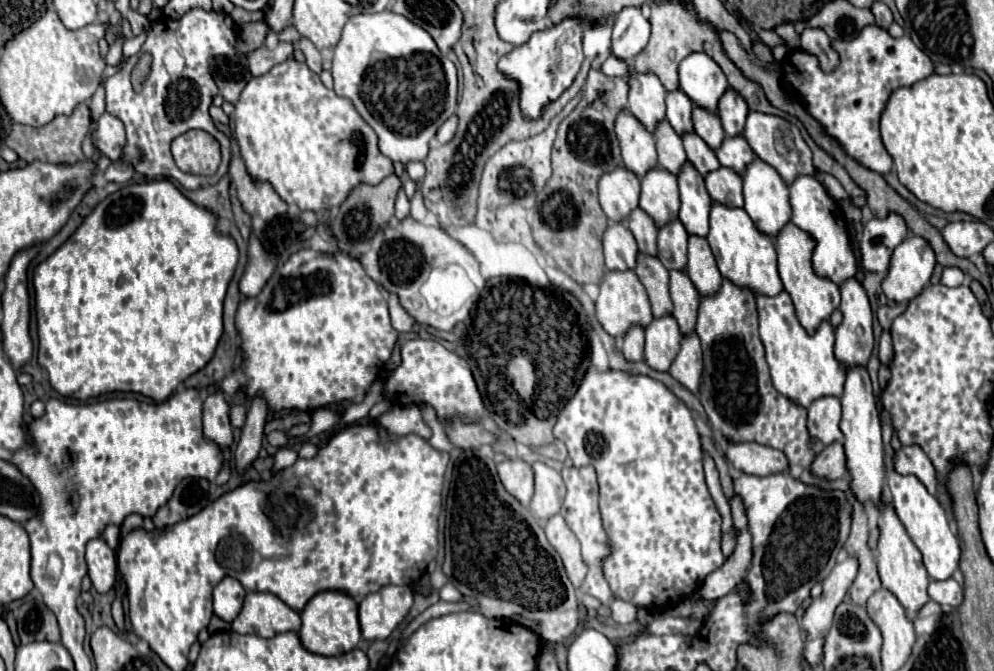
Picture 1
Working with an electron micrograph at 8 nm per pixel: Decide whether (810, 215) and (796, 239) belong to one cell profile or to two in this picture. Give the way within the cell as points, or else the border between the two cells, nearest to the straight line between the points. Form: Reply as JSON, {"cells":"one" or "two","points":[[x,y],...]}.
{"cells":"two","points":[[790,221],[801,228],[801,230],[809,232],[811,238],[815,240],[816,246],[812,257],[813,268],[819,276],[830,278],[832,281]]}

